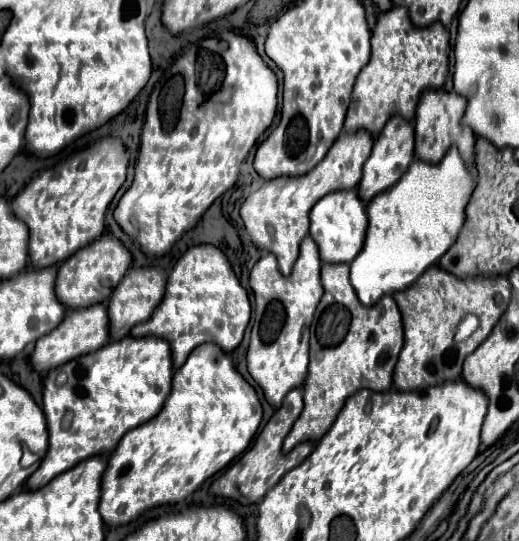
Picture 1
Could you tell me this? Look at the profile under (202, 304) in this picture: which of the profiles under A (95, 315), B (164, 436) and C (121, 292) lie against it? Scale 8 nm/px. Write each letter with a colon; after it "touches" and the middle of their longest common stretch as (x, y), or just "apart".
A: apart
B: touches (199, 345)
C: touches (156, 306)

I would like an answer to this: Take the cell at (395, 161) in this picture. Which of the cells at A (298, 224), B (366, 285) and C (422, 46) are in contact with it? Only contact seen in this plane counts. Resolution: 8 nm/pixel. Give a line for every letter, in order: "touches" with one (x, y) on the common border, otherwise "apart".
A: touches (364, 163)
B: touches (393, 185)
C: touches (389, 119)

